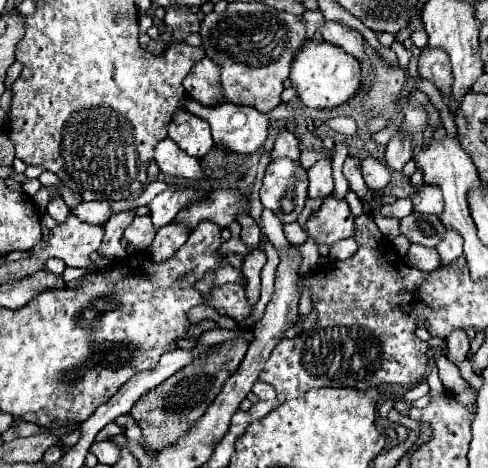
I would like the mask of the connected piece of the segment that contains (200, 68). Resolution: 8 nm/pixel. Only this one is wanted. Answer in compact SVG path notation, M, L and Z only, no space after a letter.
M205 56L199 62L195 62L191 72L183 80L183 88L191 100L203 106L217 106L223 100L219 76L221 76L219 66Z

